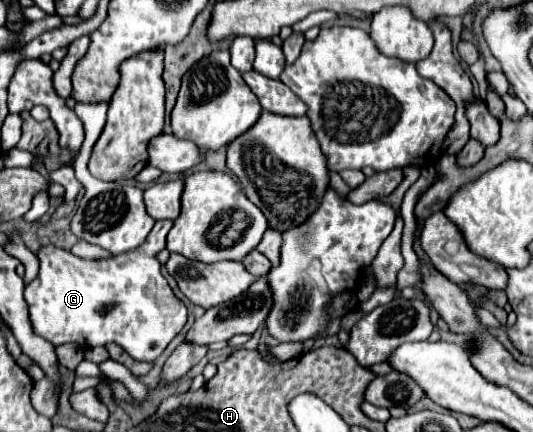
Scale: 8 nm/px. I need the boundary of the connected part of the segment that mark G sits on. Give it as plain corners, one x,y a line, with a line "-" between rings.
157,220
143,246
103,260
83,260
57,246
43,246
37,254
41,262
39,276
25,286
25,300
35,332
55,346
75,342
79,346
93,348
115,342
121,348
125,348
135,360
153,362
187,322
185,304
173,294
173,290
161,274
161,264
157,262
157,258
153,258
159,250
165,248
165,236
171,230
171,226
171,220

